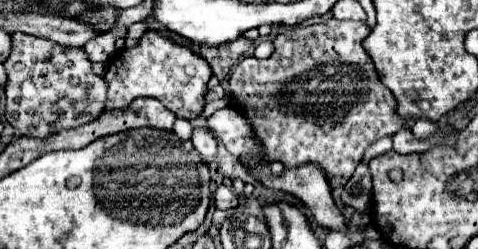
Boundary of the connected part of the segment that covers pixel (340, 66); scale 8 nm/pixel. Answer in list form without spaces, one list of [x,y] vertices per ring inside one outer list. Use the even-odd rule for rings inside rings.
[[[331,17],[317,25],[293,27],[277,35],[273,41],[275,51],[269,59],[247,57],[237,65],[229,79],[231,101],[239,105],[251,121],[255,137],[263,145],[265,163],[281,161],[285,167],[313,163],[327,173],[331,189],[343,187],[371,143],[407,127],[407,121],[395,111],[397,103],[393,93],[379,81],[375,65],[361,45],[369,33],[371,29],[363,21],[339,21]],[[305,75],[313,75],[313,81],[303,81]]]

